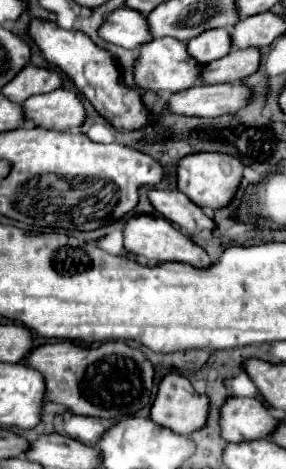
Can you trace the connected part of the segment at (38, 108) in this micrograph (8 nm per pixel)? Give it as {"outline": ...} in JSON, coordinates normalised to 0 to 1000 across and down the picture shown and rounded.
{"outline":[[[217,188],[84,213],[77,235],[91,260],[161,277],[266,273],[301,252],[280,209],[259,196]]]}

